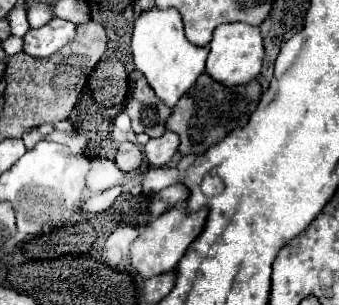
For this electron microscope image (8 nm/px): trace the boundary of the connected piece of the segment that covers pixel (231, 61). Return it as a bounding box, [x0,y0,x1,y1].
[206,22,264,86]

